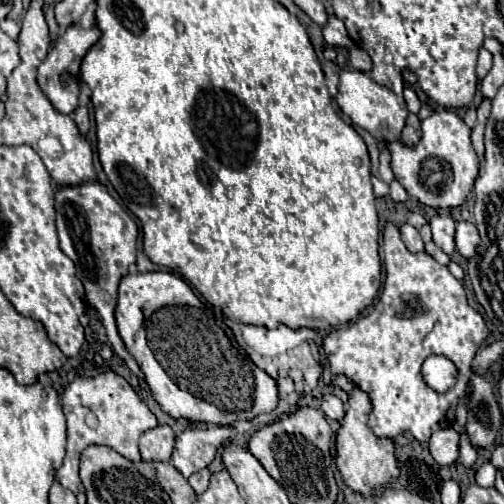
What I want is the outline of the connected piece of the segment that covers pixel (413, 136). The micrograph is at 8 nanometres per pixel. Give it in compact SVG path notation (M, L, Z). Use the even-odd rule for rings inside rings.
M408 115L406 127L402 131L402 141L406 145L414 145L420 139L420 135L422 133L420 133L420 119L418 119L418 115Z

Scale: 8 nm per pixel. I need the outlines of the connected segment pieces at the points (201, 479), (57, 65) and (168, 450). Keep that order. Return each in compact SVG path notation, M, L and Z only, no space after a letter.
M208 469L196 471L194 475L190 475L190 477L188 477L188 483L194 487L194 491L196 491L198 495L202 495L202 493L206 491L208 483L210 483L210 471L208 471Z
M96 21L90 29L84 29L80 23L68 25L64 33L58 37L56 45L50 49L48 57L38 67L38 85L44 91L44 95L50 99L50 103L60 113L72 113L78 107L78 95L80 95L80 65L88 49L100 39L100 31Z
M158 425L140 437L142 461L168 461L174 449L174 433L168 425Z

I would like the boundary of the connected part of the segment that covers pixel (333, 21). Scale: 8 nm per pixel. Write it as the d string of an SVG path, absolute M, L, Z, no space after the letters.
M334 15L322 27L322 33L324 33L324 41L328 45L334 45L334 47L350 47L352 45L352 41L348 37L348 31L346 31L346 25Z

